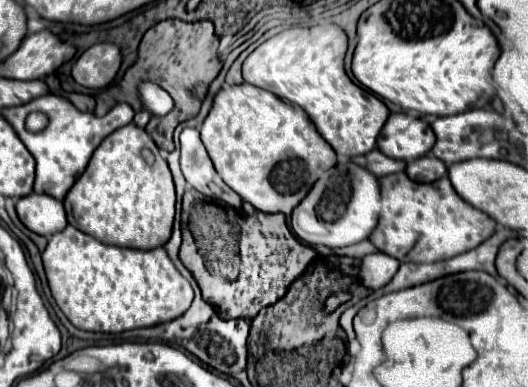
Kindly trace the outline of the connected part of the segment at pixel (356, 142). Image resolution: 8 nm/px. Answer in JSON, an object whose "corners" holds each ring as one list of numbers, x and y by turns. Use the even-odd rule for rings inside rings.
{"corners":[[321,24,321,26,311,26,311,28,289,28,279,32,277,36,265,40,259,44,243,62,243,80,273,92,275,96,289,100,297,106,301,106,313,124,317,126,319,134,331,144,331,148,337,152,337,156,361,156,367,154,369,150,375,148,377,134,381,132,381,126,387,120,387,106,369,90,357,86,351,82,351,78,345,74,343,60,347,52,349,38,345,30,337,24]]}

